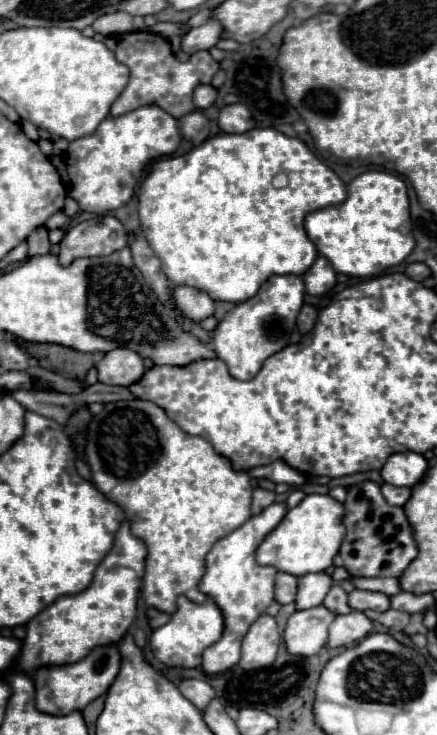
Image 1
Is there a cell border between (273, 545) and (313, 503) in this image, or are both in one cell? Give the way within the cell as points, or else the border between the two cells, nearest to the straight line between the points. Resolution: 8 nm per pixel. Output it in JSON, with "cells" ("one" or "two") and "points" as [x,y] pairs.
{"cells":"one","points":[[303,534]]}

